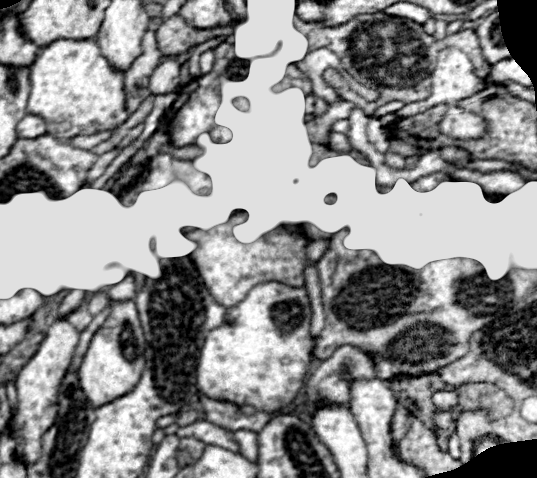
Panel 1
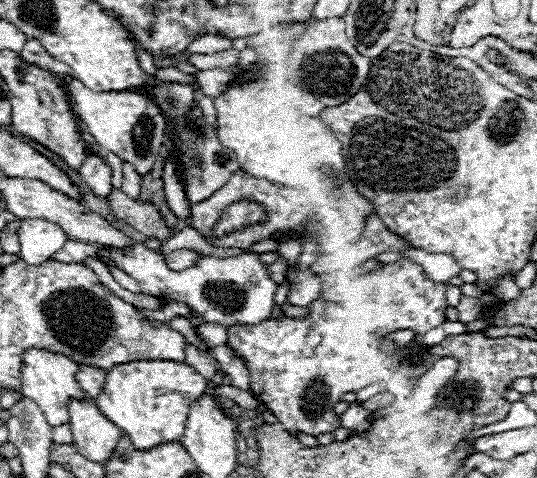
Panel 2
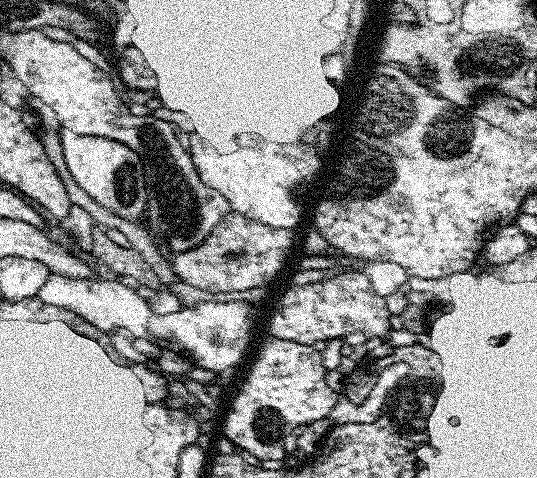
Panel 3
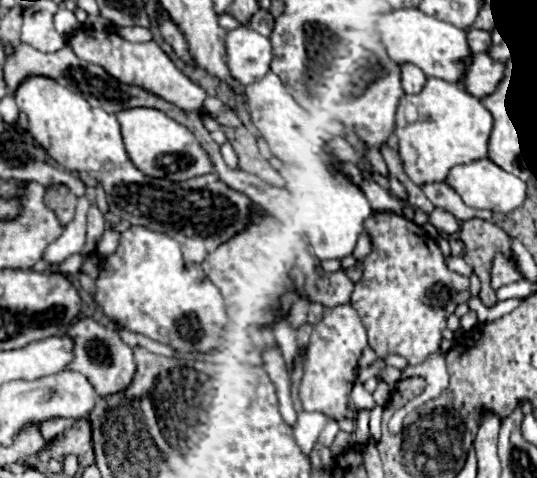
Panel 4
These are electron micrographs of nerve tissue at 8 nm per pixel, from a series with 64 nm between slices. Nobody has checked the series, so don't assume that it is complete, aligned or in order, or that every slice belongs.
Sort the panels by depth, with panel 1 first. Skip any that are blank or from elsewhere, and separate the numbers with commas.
1, 4, 3, 2

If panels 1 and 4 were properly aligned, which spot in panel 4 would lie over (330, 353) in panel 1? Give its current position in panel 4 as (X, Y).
(138, 359)

